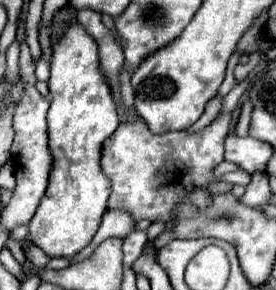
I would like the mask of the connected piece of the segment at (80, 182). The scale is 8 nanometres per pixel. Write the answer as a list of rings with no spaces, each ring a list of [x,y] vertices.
[[[77,22],[73,26],[69,26],[69,30],[63,34],[61,42],[53,46],[49,92],[51,92],[51,108],[47,114],[47,122],[49,122],[49,150],[53,156],[53,166],[51,166],[51,174],[49,174],[47,192],[45,192],[35,216],[29,222],[29,238],[35,246],[39,246],[51,258],[57,258],[57,256],[71,258],[91,242],[91,238],[95,236],[95,232],[101,224],[101,216],[107,210],[111,182],[107,180],[107,176],[103,176],[103,170],[101,170],[101,148],[103,148],[103,142],[119,126],[111,90],[99,70],[97,44],[91,36],[85,34],[83,26]]]

